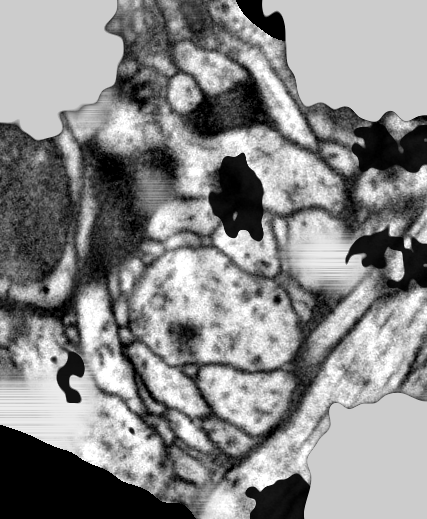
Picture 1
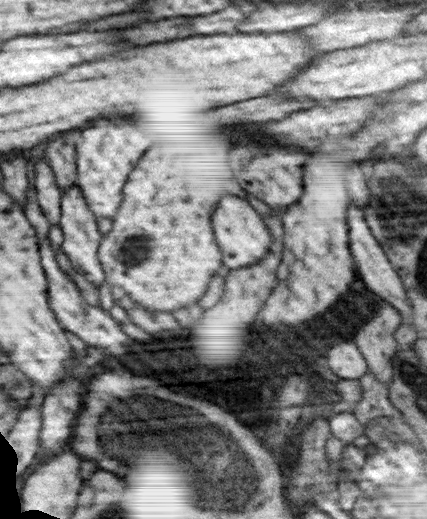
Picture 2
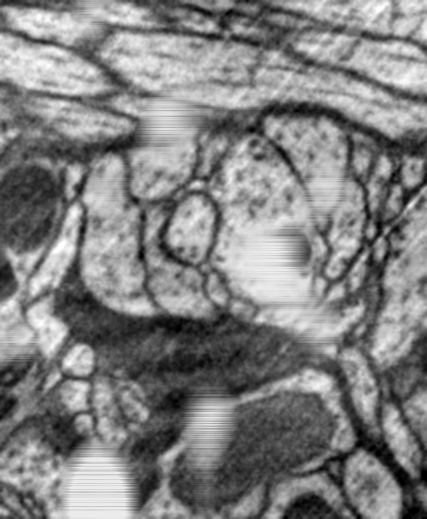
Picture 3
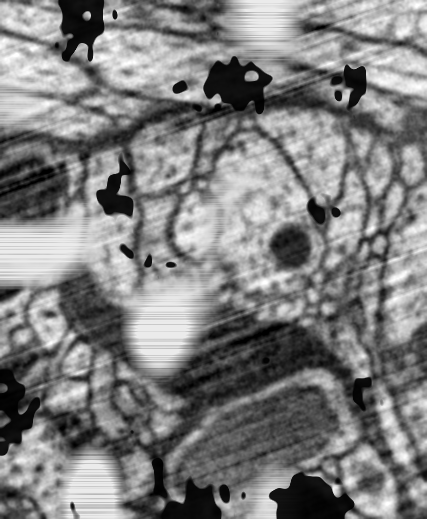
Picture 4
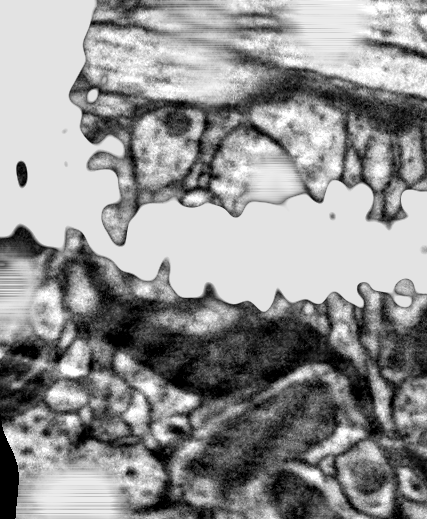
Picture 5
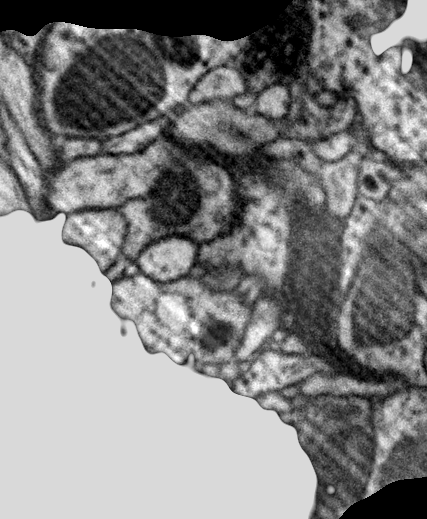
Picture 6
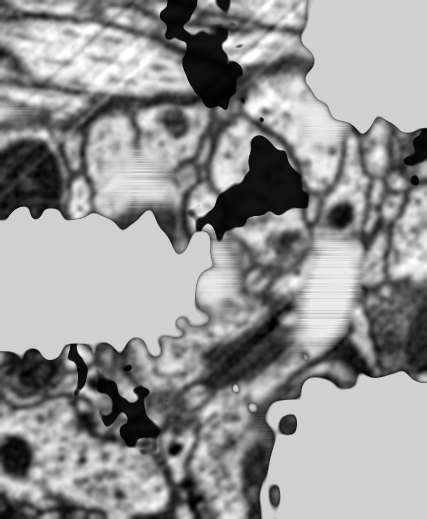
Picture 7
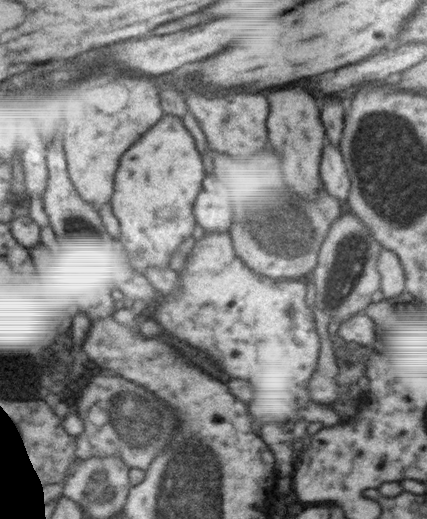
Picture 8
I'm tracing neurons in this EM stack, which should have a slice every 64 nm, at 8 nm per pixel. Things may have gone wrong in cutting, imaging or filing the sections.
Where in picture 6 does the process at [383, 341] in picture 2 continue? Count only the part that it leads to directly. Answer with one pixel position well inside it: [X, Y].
[223, 83]

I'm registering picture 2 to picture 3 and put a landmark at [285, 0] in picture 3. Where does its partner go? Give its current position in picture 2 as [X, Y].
[141, 0]

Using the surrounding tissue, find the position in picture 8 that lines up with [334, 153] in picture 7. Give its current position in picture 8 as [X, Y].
[77, 173]

